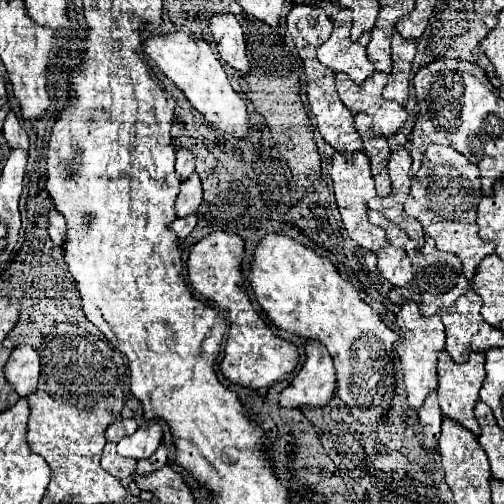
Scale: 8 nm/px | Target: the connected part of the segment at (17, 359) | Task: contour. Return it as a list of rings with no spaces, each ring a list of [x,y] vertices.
[[[31,345],[15,347],[5,365],[5,377],[21,397],[27,397],[33,389],[37,389],[39,371],[41,357]]]

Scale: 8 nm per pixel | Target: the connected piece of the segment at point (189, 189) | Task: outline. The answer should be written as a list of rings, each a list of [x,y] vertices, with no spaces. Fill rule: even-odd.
[[[193,173],[187,181],[181,183],[181,191],[177,195],[175,201],[175,213],[177,217],[185,217],[197,211],[197,207],[203,201],[203,189],[201,189],[201,181],[197,177],[197,173]]]

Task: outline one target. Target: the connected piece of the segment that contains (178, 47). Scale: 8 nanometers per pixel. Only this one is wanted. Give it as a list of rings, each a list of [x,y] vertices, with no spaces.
[[[183,25],[167,35],[149,35],[145,41],[145,53],[157,63],[157,67],[185,93],[191,105],[205,115],[209,123],[217,123],[219,127],[227,123],[227,133],[233,137],[245,137],[247,133],[247,107],[243,99],[233,91],[225,69],[215,57],[211,45],[205,39],[195,39],[189,29]]]

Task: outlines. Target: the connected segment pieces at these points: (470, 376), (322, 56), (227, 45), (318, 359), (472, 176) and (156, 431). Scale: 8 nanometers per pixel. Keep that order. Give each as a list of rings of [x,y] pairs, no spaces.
[[[443,351],[439,355],[439,365],[437,365],[437,373],[439,373],[439,387],[437,387],[437,395],[439,395],[439,405],[443,411],[445,419],[453,419],[457,423],[461,423],[465,429],[469,429],[475,437],[479,437],[479,425],[477,419],[473,415],[473,407],[479,399],[479,389],[485,381],[485,355],[483,353],[471,353],[467,363],[459,365],[455,363],[447,351]]]
[[[343,9],[333,19],[331,37],[317,49],[317,59],[329,67],[333,73],[347,73],[355,83],[363,83],[369,75],[373,75],[373,63],[367,59],[367,43],[369,33],[365,33],[359,41],[349,39],[349,29],[352,25],[352,14]]]
[[[217,13],[211,19],[211,33],[217,41],[217,51],[223,61],[241,73],[251,71],[247,57],[247,41],[243,35],[243,25],[233,13]]]
[[[307,341],[305,363],[295,379],[281,391],[279,403],[283,407],[321,407],[327,405],[335,391],[335,369],[333,359],[325,345]]]
[[[431,145],[417,175],[411,179],[411,193],[405,201],[405,213],[423,225],[425,235],[435,239],[439,251],[453,253],[463,263],[463,275],[473,281],[481,259],[495,253],[493,243],[485,243],[477,229],[477,205],[481,203],[479,169],[459,151],[445,145]]]
[[[155,421],[147,427],[139,427],[133,435],[123,437],[117,443],[117,451],[123,457],[133,457],[133,459],[147,459],[155,453],[155,449],[161,443],[161,425]]]

